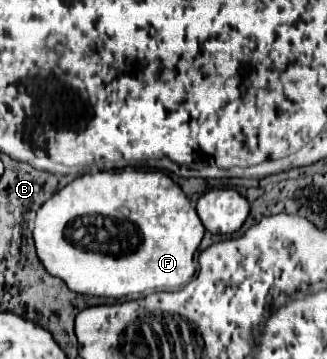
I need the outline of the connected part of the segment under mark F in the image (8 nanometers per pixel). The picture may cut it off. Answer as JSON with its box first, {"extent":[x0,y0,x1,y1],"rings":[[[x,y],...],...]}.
{"extent":[34,169,204,299],"rings":[[[122,169],[122,171],[98,171],[98,173],[86,173],[78,179],[74,179],[72,183],[68,183],[64,189],[60,189],[58,193],[54,193],[52,199],[48,199],[36,213],[36,221],[34,221],[34,241],[36,241],[36,253],[40,257],[40,261],[44,263],[46,271],[54,277],[60,277],[70,291],[76,293],[84,293],[84,295],[98,295],[98,297],[110,297],[110,299],[136,299],[136,297],[144,297],[150,291],[178,291],[184,285],[190,283],[194,271],[196,271],[196,263],[194,263],[194,253],[200,247],[200,241],[204,237],[204,225],[200,223],[200,219],[196,217],[196,209],[190,205],[188,197],[184,195],[184,191],[180,189],[180,185],[176,185],[164,171],[138,171],[138,169]]]}

